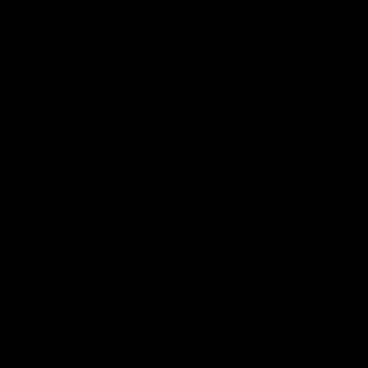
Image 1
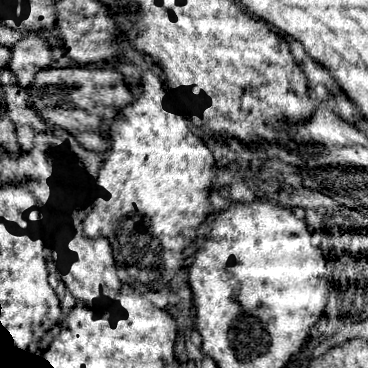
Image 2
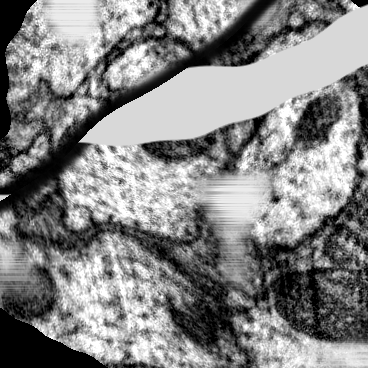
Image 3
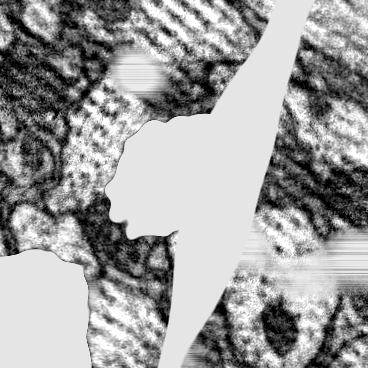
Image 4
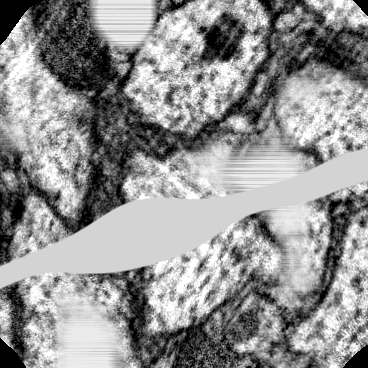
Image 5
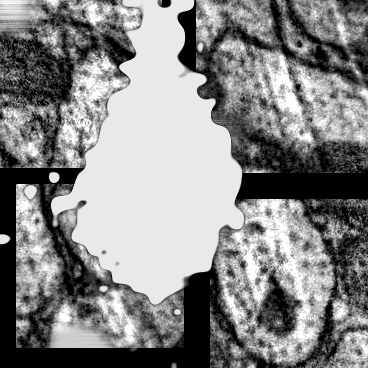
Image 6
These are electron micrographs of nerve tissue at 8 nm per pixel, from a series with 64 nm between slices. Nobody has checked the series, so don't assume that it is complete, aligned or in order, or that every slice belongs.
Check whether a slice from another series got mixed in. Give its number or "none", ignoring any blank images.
none

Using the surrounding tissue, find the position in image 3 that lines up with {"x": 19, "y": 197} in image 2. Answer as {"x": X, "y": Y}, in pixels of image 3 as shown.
{"x": 66, "y": 81}

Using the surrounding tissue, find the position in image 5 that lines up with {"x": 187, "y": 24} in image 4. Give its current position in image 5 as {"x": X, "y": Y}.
{"x": 66, "y": 289}

